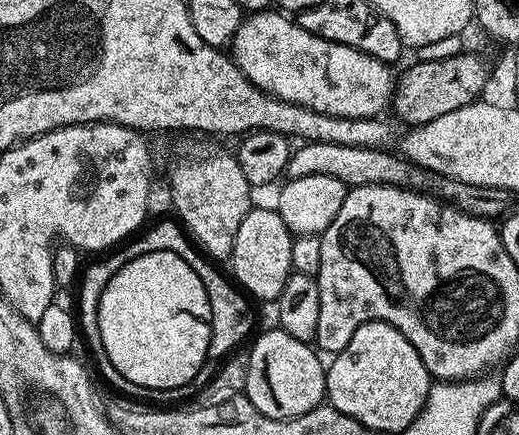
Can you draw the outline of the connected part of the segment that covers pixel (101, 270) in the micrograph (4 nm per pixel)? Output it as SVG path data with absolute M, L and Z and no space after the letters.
M177 222L174 223L158 223L151 231L143 230L141 234L131 238L125 245L95 258L98 260L87 271L85 268L81 272L80 282L76 287L76 292L78 291L76 323L80 328L81 338L83 340L86 338L86 343L90 346L91 353L99 361L105 360L106 357L102 338L100 337L100 325L98 324L100 297L104 293L108 281L112 281L112 277L116 277L116 273L120 269L124 269L124 265L128 265L128 261L140 257L144 251L171 251L176 253L176 257L184 257L184 261L188 261L188 265L192 265L192 269L196 269L196 277L200 277L200 281L204 281L204 289L208 293L208 305L210 306L210 344L206 354L207 360L225 360L231 352L243 346L241 345L242 342L245 344L251 338L250 330L254 327L254 311L250 308L251 300L229 278L226 280L214 268L217 266L195 246L191 236Z

